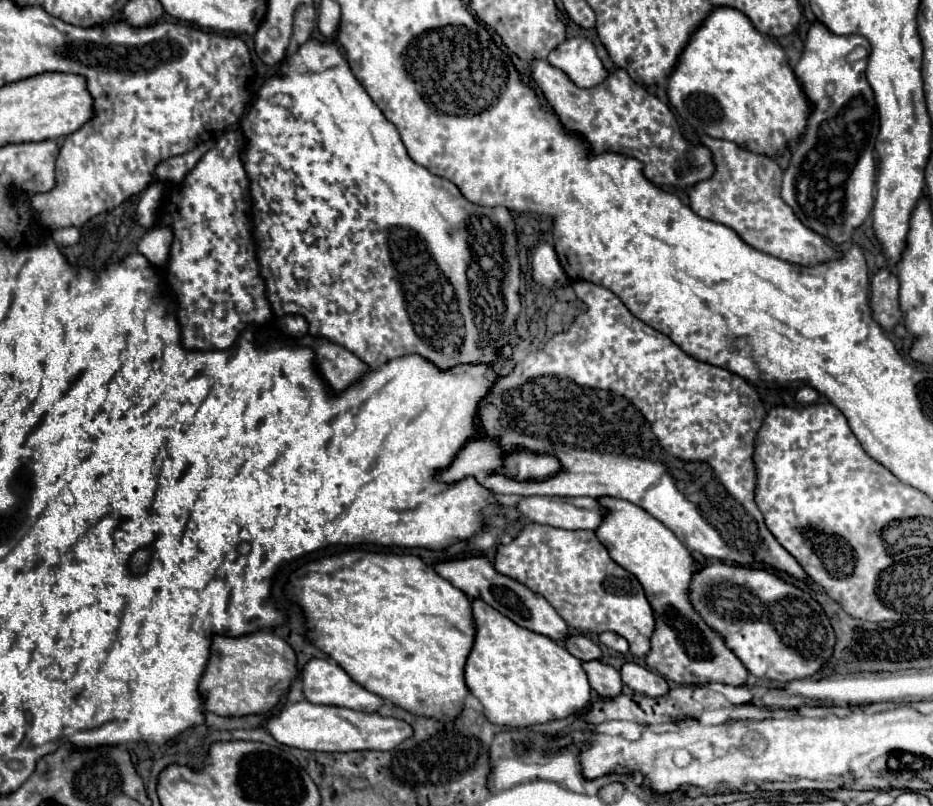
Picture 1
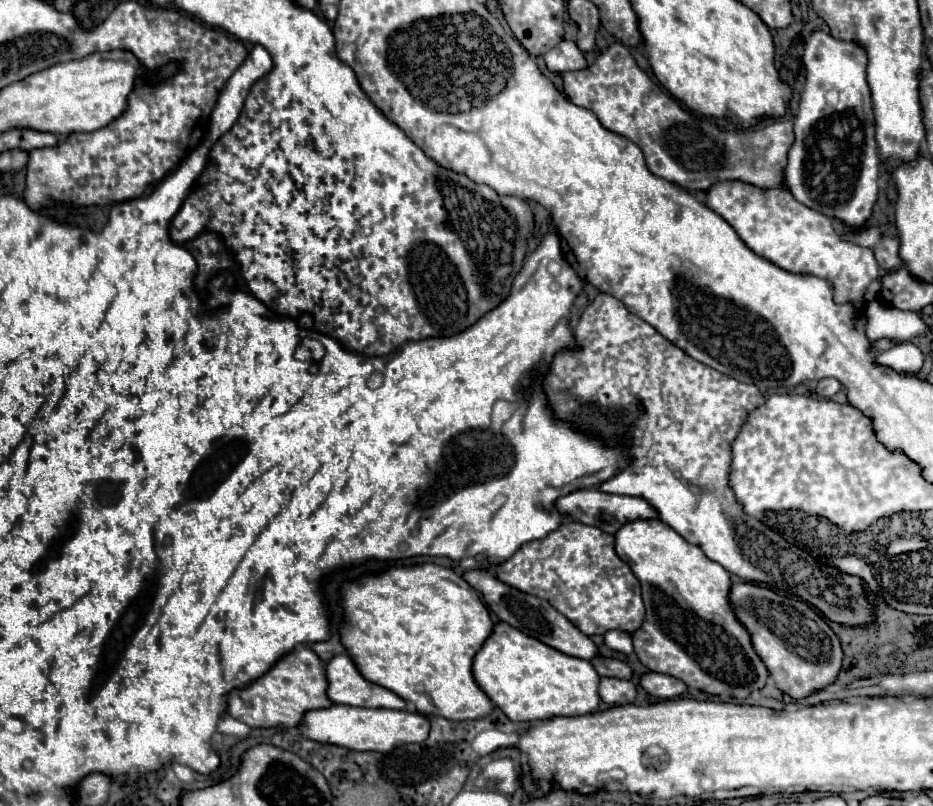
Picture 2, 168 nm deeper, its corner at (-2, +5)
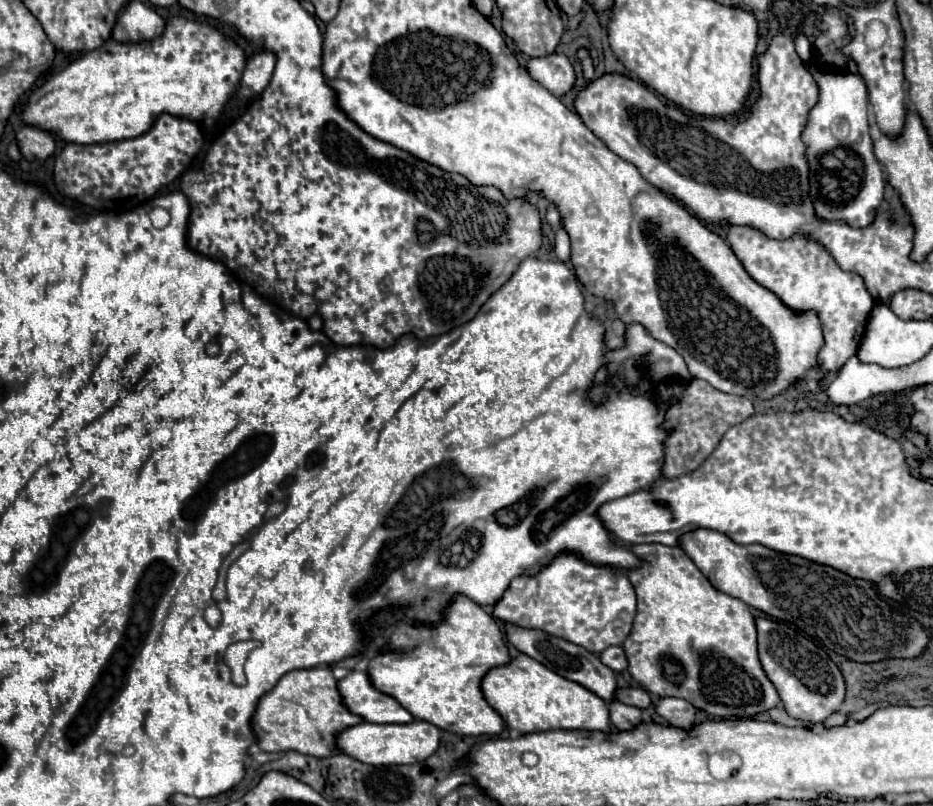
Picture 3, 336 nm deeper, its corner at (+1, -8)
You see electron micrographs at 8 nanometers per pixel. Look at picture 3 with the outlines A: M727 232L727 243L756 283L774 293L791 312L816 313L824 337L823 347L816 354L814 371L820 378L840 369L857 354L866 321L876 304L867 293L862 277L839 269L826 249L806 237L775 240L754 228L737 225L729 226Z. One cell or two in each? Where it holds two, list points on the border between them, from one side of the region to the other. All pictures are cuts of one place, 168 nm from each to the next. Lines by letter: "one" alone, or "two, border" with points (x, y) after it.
A: one

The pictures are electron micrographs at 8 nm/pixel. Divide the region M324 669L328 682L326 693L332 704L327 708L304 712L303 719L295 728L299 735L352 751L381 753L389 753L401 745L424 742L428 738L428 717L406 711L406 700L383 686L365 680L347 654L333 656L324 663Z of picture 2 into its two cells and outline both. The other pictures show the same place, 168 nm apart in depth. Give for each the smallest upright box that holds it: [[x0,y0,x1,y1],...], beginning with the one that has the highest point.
[[324,654,406,710],[296,703,430,753]]

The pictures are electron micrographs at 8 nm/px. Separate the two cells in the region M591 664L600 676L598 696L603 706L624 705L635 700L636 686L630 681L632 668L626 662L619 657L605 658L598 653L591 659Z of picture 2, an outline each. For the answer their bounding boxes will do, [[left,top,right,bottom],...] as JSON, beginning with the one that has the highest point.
[[591,654,632,679],[598,677,636,707]]

